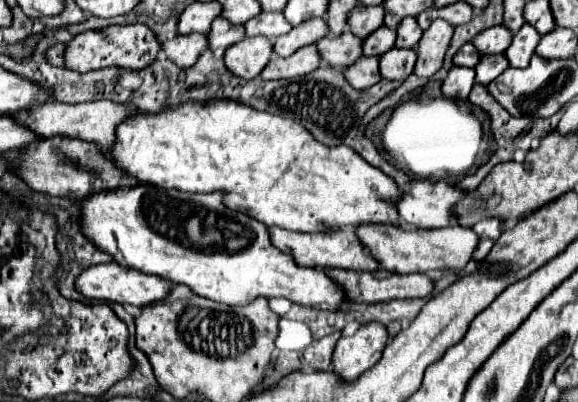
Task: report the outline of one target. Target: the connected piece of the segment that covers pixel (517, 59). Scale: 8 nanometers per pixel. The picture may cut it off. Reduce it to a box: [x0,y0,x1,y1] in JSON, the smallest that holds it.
[505,23,541,67]

